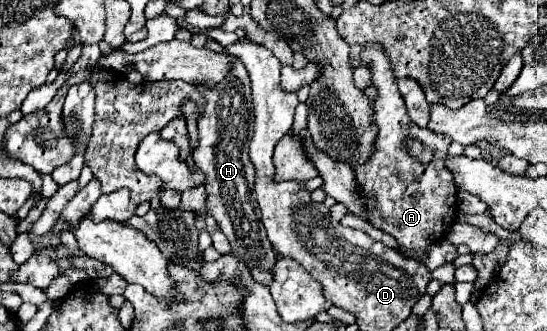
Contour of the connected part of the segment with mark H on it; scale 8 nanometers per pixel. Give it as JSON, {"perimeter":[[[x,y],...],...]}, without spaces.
{"perimeter":[[[234,57],[234,71],[230,71],[230,75],[226,75],[214,91],[200,91],[206,95],[206,111],[202,119],[198,119],[200,145],[192,157],[208,179],[208,213],[218,221],[238,259],[254,263],[262,269],[272,269],[276,257],[260,219],[260,207],[254,193],[254,165],[248,157],[250,139],[254,135],[254,107],[248,71],[242,67],[240,59]]]}

